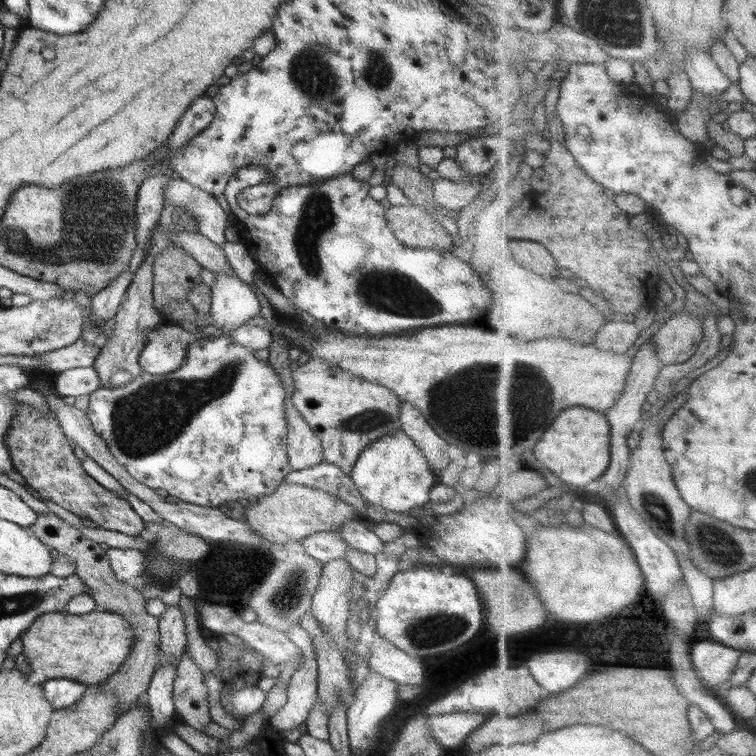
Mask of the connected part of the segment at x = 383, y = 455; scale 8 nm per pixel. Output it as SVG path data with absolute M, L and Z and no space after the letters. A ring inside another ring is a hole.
M402 430L386 434L367 445L352 467L351 479L364 500L392 512L405 512L426 504L430 489L438 482L438 476L430 468L424 452Z

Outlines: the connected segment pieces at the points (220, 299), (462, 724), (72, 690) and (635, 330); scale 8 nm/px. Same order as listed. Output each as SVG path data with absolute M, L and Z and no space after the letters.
M216 273L214 278L210 318L214 326L231 336L234 330L260 312L260 302L248 283L236 275Z
M458 709L450 714L436 714L426 717L426 724L432 738L446 749L456 748L477 730L490 714Z
M68 678L48 679L44 682L44 698L55 710L67 709L80 700L88 685L68 680Z
M612 320L600 329L600 335L594 344L598 344L602 350L614 350L614 352L633 351L634 344L640 338L640 328L633 322L625 320Z

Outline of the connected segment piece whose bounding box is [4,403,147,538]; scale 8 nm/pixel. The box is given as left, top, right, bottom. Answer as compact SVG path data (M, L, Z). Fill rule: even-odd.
M21 403L16 416L12 418L8 436L6 436L6 449L14 470L22 474L26 486L42 499L47 498L56 504L70 510L76 516L89 518L98 527L106 530L126 533L132 538L145 534L146 521L131 507L131 504L118 497L116 493L104 488L92 476L86 474L56 415L41 411L33 406Z

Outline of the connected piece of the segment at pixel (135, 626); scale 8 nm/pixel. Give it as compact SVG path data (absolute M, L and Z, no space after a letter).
M48 512L48 514L38 514L38 520L29 526L28 530L44 545L74 561L76 564L75 574L89 589L89 596L96 604L95 611L118 614L129 623L134 634L131 652L127 654L121 668L108 677L106 682L100 683L104 689L114 689L118 693L118 711L120 715L126 713L136 703L138 697L145 695L146 689L150 685L150 679L155 673L160 638L159 618L146 612L147 598L143 594L134 586L117 580L116 573L110 567L110 559L102 546L85 537L78 528L74 528L54 512Z

